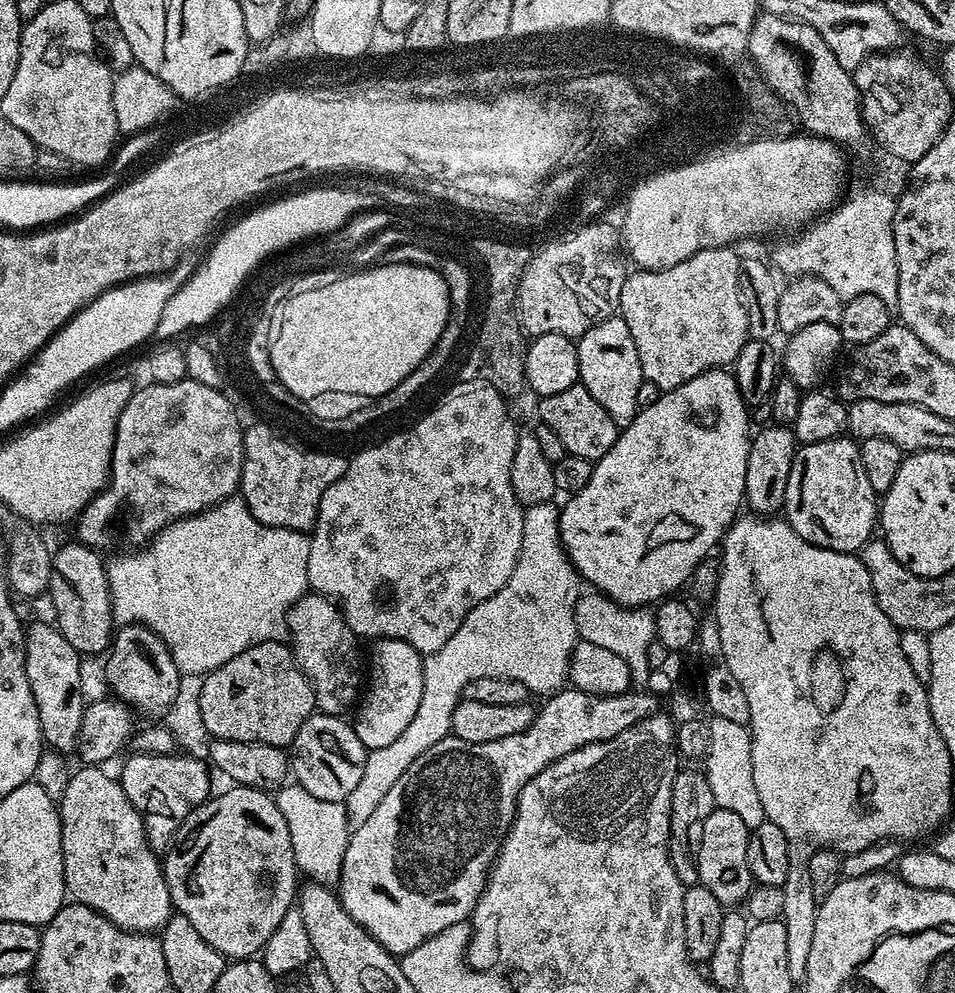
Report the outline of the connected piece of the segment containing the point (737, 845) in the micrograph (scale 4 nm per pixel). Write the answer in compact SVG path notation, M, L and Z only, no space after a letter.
M716 807L713 812L700 821L698 825L698 867L700 869L699 883L703 884L706 890L710 890L710 894L714 894L714 898L718 898L718 902L725 906L736 906L741 902L747 901L749 893L754 888L754 881L750 874L750 866L746 862L746 846L748 845L748 828L746 822L738 814L734 814L734 810L726 810Z

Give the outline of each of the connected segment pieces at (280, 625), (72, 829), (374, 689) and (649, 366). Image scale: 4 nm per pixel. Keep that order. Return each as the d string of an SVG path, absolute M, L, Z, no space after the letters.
M229 498L223 500L221 504L216 504L212 508L205 508L203 512L196 513L195 516L183 516L180 520L174 520L167 524L161 532L151 537L147 546L141 547L133 556L120 556L117 560L107 561L108 589L112 595L112 618L117 625L144 624L150 630L154 630L166 642L166 646L171 650L174 662L180 668L181 673L188 672L195 678L203 677L205 674L213 672L218 666L230 662L242 650L246 650L252 644L261 644L267 640L283 641L289 635L288 613L292 610L292 605L309 591L308 583L308 559L310 558L311 539L303 532L295 532L289 528L275 528L254 518L250 510L245 506L243 499Z
M80 766L80 769L75 769L58 801L64 887L75 903L85 904L102 913L111 924L130 932L152 934L163 929L174 914L170 890L164 877L164 865L158 853L148 844L144 819L140 817L134 802L126 798L126 790L122 790L119 779L113 773L111 776L104 771L108 770L100 766Z
M377 639L373 644L370 686L365 687L352 724L368 751L388 746L410 726L424 689L423 655L416 648L401 639Z
M735 247L726 248L704 248L698 254L694 254L690 258L686 258L682 262L678 262L669 268L657 268L655 270L636 270L625 275L624 285L622 286L622 294L620 295L620 306L618 315L621 320L626 322L626 326L630 326L630 338L634 338L634 346L638 346L638 362L642 362L642 374L645 381L649 385L660 388L661 393L674 390L678 386L682 386L686 382L690 382L694 378L698 378L703 372L713 370L724 370L736 363L739 352L750 339L748 335L748 319L746 318L746 306L744 305L744 293L740 291L740 265L742 256L736 253Z

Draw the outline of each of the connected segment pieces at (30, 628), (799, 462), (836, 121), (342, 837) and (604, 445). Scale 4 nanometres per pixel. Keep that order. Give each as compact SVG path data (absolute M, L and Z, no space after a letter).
M55 623L27 625L24 634L24 665L34 702L38 706L38 718L42 726L44 743L51 749L63 754L76 752L76 743L80 737L82 714L86 707L84 692L80 689L81 653L66 642Z
M837 438L800 444L794 466L790 466L782 512L788 525L806 542L835 552L859 553L878 528L878 493L866 479L859 443Z
M772 16L760 21L759 27L754 27L755 35L752 38L752 51L755 52L764 66L778 66L788 68L790 62L772 60L776 54L776 42L786 40L788 46L800 50L802 54L814 52L814 76L804 76L802 92L796 90L796 108L792 114L795 123L815 132L823 132L824 135L836 136L836 139L858 140L862 144L866 140L866 125L864 118L856 116L856 110L860 106L860 91L856 89L856 82L851 71L843 68L830 50L824 38L814 27L804 21L789 19L786 16Z
M297 782L284 785L277 791L274 799L289 827L297 869L303 875L304 873L308 874L308 878L315 883L324 884L331 888L335 887L340 880L341 866L345 860L346 846L351 836L351 827L345 805L341 802L334 803L320 800L316 796L312 796L308 790Z
M577 382L570 386L570 390L562 390L562 394L550 394L543 397L539 403L539 423L549 428L555 443L561 449L564 447L563 451L567 455L595 462L606 455L610 446L614 446L618 435L614 418L610 418L610 414L606 414L606 410L598 406L594 394L590 394L590 390L586 390L583 384Z

